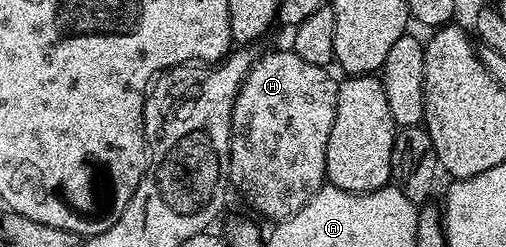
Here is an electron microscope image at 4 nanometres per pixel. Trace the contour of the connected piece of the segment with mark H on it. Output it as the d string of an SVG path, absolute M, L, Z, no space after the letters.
M290 49L272 51L253 62L248 76L238 89L232 110L230 183L235 194L237 191L258 214L265 215L271 221L289 219L325 186L326 141L330 141L330 129L334 125L338 86L337 80L332 80L332 73L329 68L302 61L302 57Z

